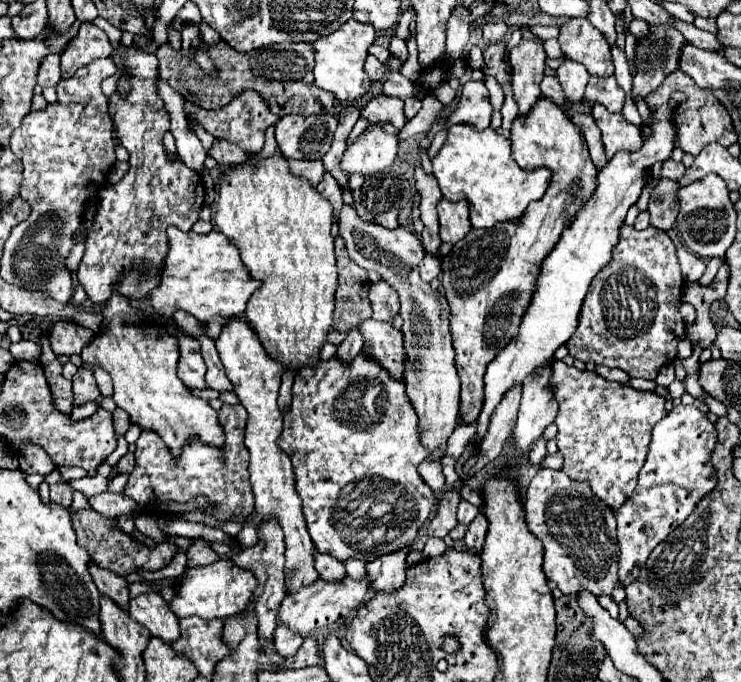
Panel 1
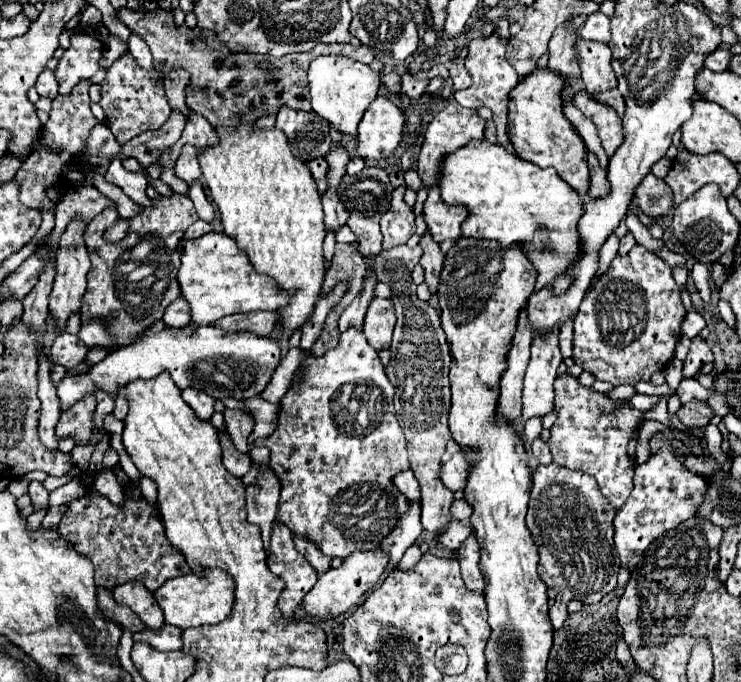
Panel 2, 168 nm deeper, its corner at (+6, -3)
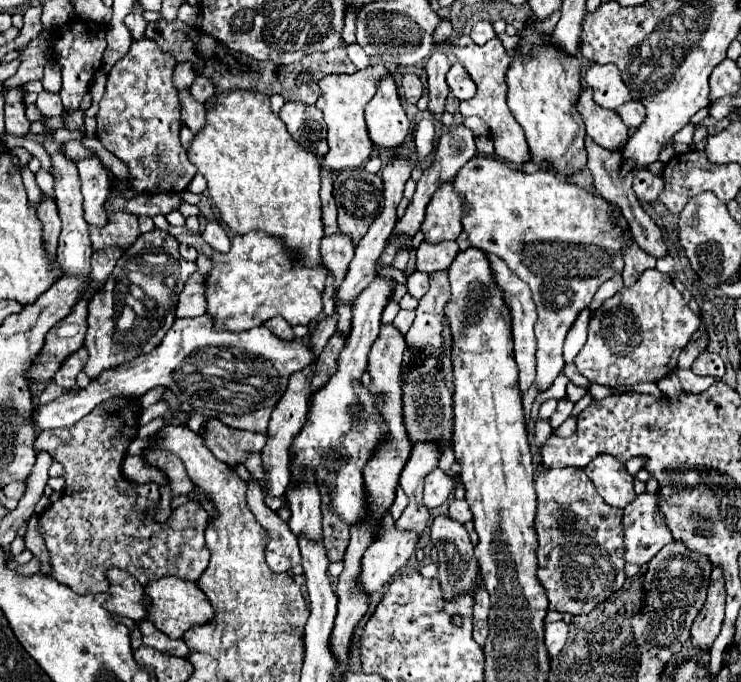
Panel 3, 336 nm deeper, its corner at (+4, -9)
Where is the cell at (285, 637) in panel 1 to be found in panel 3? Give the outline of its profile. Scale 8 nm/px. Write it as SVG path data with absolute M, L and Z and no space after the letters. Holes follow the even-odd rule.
M253 476L247 482L247 504L269 536L265 546L267 566L273 572L289 572L295 566L299 566L301 564L299 540L295 538L295 534L291 534L291 530L287 530L287 524L271 508L267 508L261 484Z

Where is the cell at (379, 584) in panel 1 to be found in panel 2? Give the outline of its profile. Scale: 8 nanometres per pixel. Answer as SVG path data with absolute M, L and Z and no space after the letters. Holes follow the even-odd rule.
M409 500L409 510L401 516L397 528L393 528L393 532L389 532L389 536L385 536L385 540L381 542L381 548L387 550L391 556L391 566L399 564L405 550L423 532L419 514L421 514L421 500Z

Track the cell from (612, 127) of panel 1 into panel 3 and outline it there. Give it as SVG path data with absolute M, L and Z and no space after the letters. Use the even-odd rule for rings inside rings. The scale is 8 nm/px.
M585 88L579 96L577 110L583 116L587 136L591 136L599 146L607 150L619 150L629 136L629 128L617 116L617 112L601 108L591 98L591 88Z

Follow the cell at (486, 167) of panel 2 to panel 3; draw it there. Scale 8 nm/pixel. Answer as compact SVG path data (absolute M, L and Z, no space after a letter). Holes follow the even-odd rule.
M475 156L475 158L471 158L469 162L465 162L465 166L459 170L459 174L457 174L453 186L455 186L455 192L459 192L464 198L465 212L461 222L463 229L469 234L471 246L475 246L475 248L479 248L479 250L485 250L485 252L489 252L489 254L495 254L495 256L503 258L503 260L507 262L507 266L509 266L523 282L527 282L529 288L531 288L533 300L535 300L535 304L537 304L537 316L539 316L537 322L535 322L535 336L537 336L537 342L539 342L539 344L537 344L537 376L535 376L535 384L537 384L537 392L541 394L541 392L545 392L545 390L551 388L553 380L561 374L561 370L563 370L563 366L565 366L565 362L563 362L563 342L565 342L565 334L567 334L567 330L571 328L571 324L575 322L577 314L579 314L585 306L589 306L589 302L591 302L595 290L597 290L607 278L611 278L613 272L623 270L621 246L623 246L623 242L625 242L625 238L627 238L627 236L625 236L625 232L627 232L627 222L621 218L621 224L615 224L609 202L605 202L605 200L599 198L599 196L587 194L583 188L579 188L579 186L575 186L575 184L571 184L571 182L567 182L567 180L557 178L551 170L537 170L535 174L529 174L529 172L521 172L521 170L517 170L517 168L515 168L515 170L509 168L503 160L493 158L493 156Z

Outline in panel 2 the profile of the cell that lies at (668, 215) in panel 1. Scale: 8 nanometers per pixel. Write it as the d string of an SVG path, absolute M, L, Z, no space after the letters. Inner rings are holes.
M649 174L645 176L645 180L641 180L641 184L637 186L635 192L637 200L639 200L639 208L653 218L663 216L669 208L673 208L673 192L671 188L665 184L665 180Z

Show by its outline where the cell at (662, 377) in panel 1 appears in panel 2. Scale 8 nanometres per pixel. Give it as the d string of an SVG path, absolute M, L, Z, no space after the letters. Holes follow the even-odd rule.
M695 336L693 342L691 342L691 348L689 348L689 354L687 354L687 358L685 358L683 376L685 376L685 378L691 378L691 376L697 374L697 372L701 370L701 366L707 364L707 362L713 362L713 352L711 352L709 344L707 344L703 338Z

